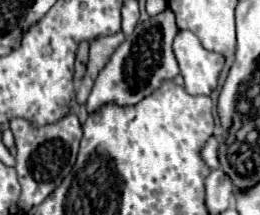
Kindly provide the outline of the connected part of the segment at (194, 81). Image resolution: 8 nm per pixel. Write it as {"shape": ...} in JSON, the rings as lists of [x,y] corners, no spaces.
{"shape":[[[191,31],[177,33],[173,51],[185,79],[185,91],[191,95],[211,95],[217,87],[225,57],[215,51],[207,51]]]}

